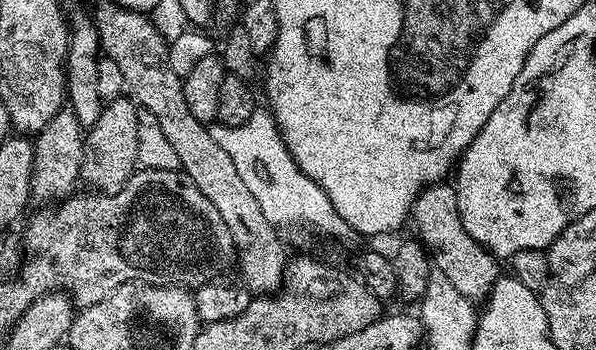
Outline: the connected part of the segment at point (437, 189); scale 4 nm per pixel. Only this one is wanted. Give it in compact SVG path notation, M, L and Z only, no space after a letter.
M437 183L428 185L418 195L418 199L412 204L410 214L411 224L416 224L415 236L422 242L435 272L441 277L450 279L454 283L457 291L462 291L468 300L473 303L480 303L487 298L489 291L494 287L494 283L502 276L500 269L501 262L488 249L483 249L478 242L470 239L466 227L462 227L462 215L458 215L458 199L455 188L448 183Z

